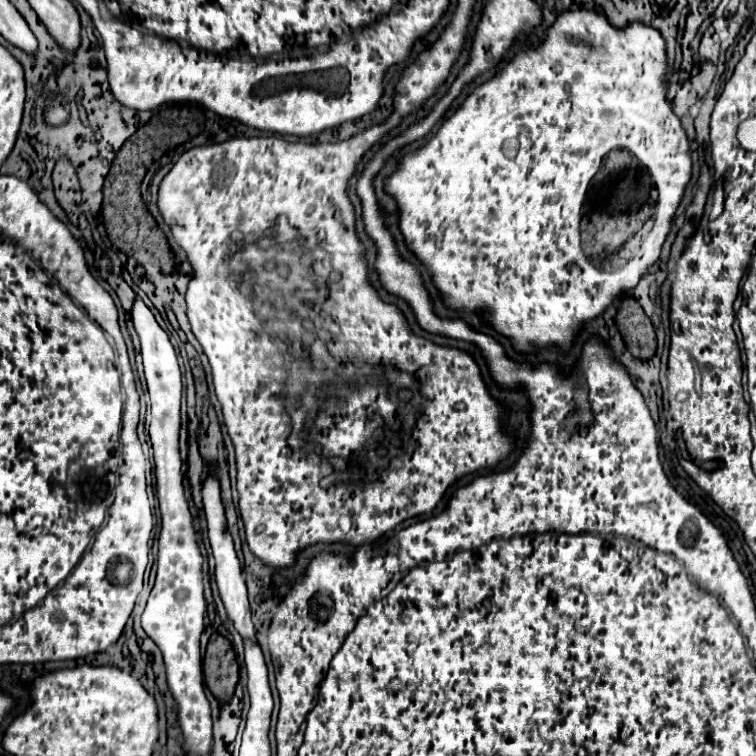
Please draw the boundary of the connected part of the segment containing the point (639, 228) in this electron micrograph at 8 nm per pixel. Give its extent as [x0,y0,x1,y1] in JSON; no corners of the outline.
[386,9,692,351]

